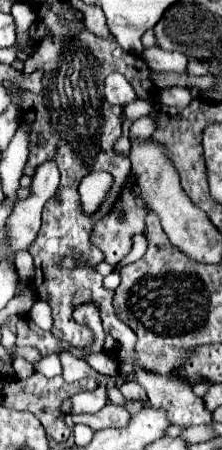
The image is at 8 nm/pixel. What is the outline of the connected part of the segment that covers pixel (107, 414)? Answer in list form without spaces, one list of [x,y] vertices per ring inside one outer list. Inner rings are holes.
[[[105,405],[101,411],[93,413],[93,415],[73,415],[73,421],[75,423],[85,423],[89,425],[91,429],[99,431],[99,429],[107,429],[107,427],[127,427],[131,415],[125,407],[119,407],[119,405]]]

